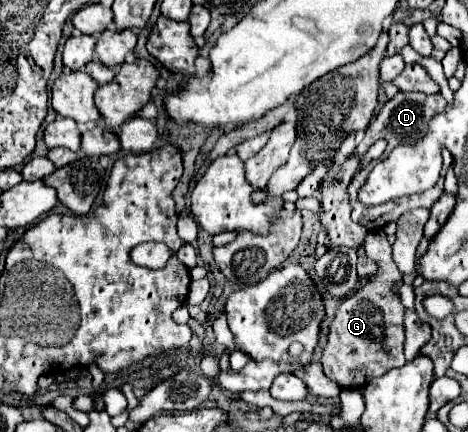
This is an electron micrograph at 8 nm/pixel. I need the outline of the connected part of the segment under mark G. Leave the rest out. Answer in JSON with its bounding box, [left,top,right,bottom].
[322,230,406,388]

